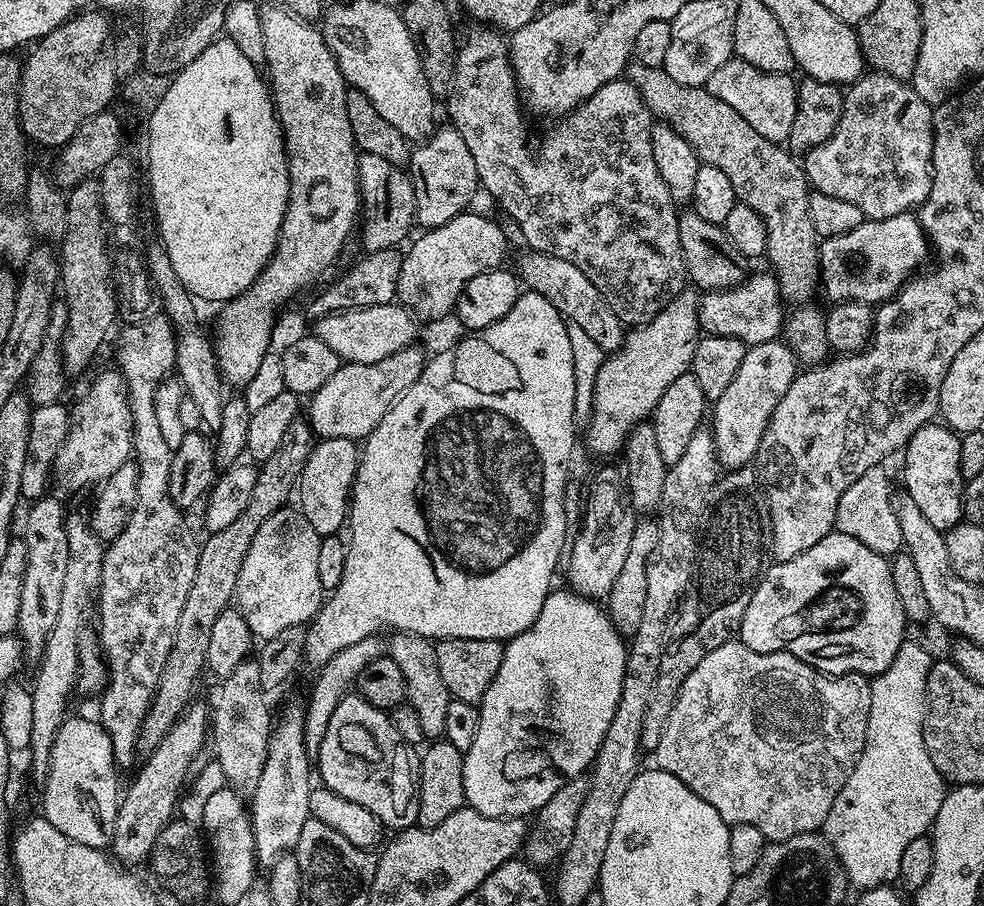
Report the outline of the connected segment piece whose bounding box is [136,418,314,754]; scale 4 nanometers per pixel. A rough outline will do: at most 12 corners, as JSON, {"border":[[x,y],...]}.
{"border":[[297,418],[259,465],[238,518],[203,537],[170,658],[140,727],[153,752],[193,703],[210,630],[236,594],[258,526],[310,458]]}

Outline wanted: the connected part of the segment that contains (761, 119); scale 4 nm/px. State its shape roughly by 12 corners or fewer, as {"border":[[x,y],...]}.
{"border":[[733,58],[710,74],[714,98],[784,142],[798,84]]}

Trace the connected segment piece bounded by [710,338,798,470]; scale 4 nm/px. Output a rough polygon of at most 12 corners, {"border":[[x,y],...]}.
{"border":[[783,339],[745,351],[710,408],[721,469],[755,461],[797,374]]}

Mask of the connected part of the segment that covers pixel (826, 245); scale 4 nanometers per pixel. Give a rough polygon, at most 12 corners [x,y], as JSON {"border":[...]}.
{"border":[[912,212],[819,241],[829,301],[879,306],[924,259]]}

